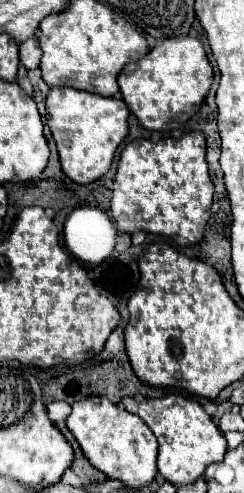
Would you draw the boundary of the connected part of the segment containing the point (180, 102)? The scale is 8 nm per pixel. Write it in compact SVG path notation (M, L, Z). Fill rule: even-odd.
M171 38L157 44L135 66L119 74L119 88L127 108L137 116L139 124L147 130L169 132L181 122L195 116L211 90L213 68L207 60L203 44L197 38Z

